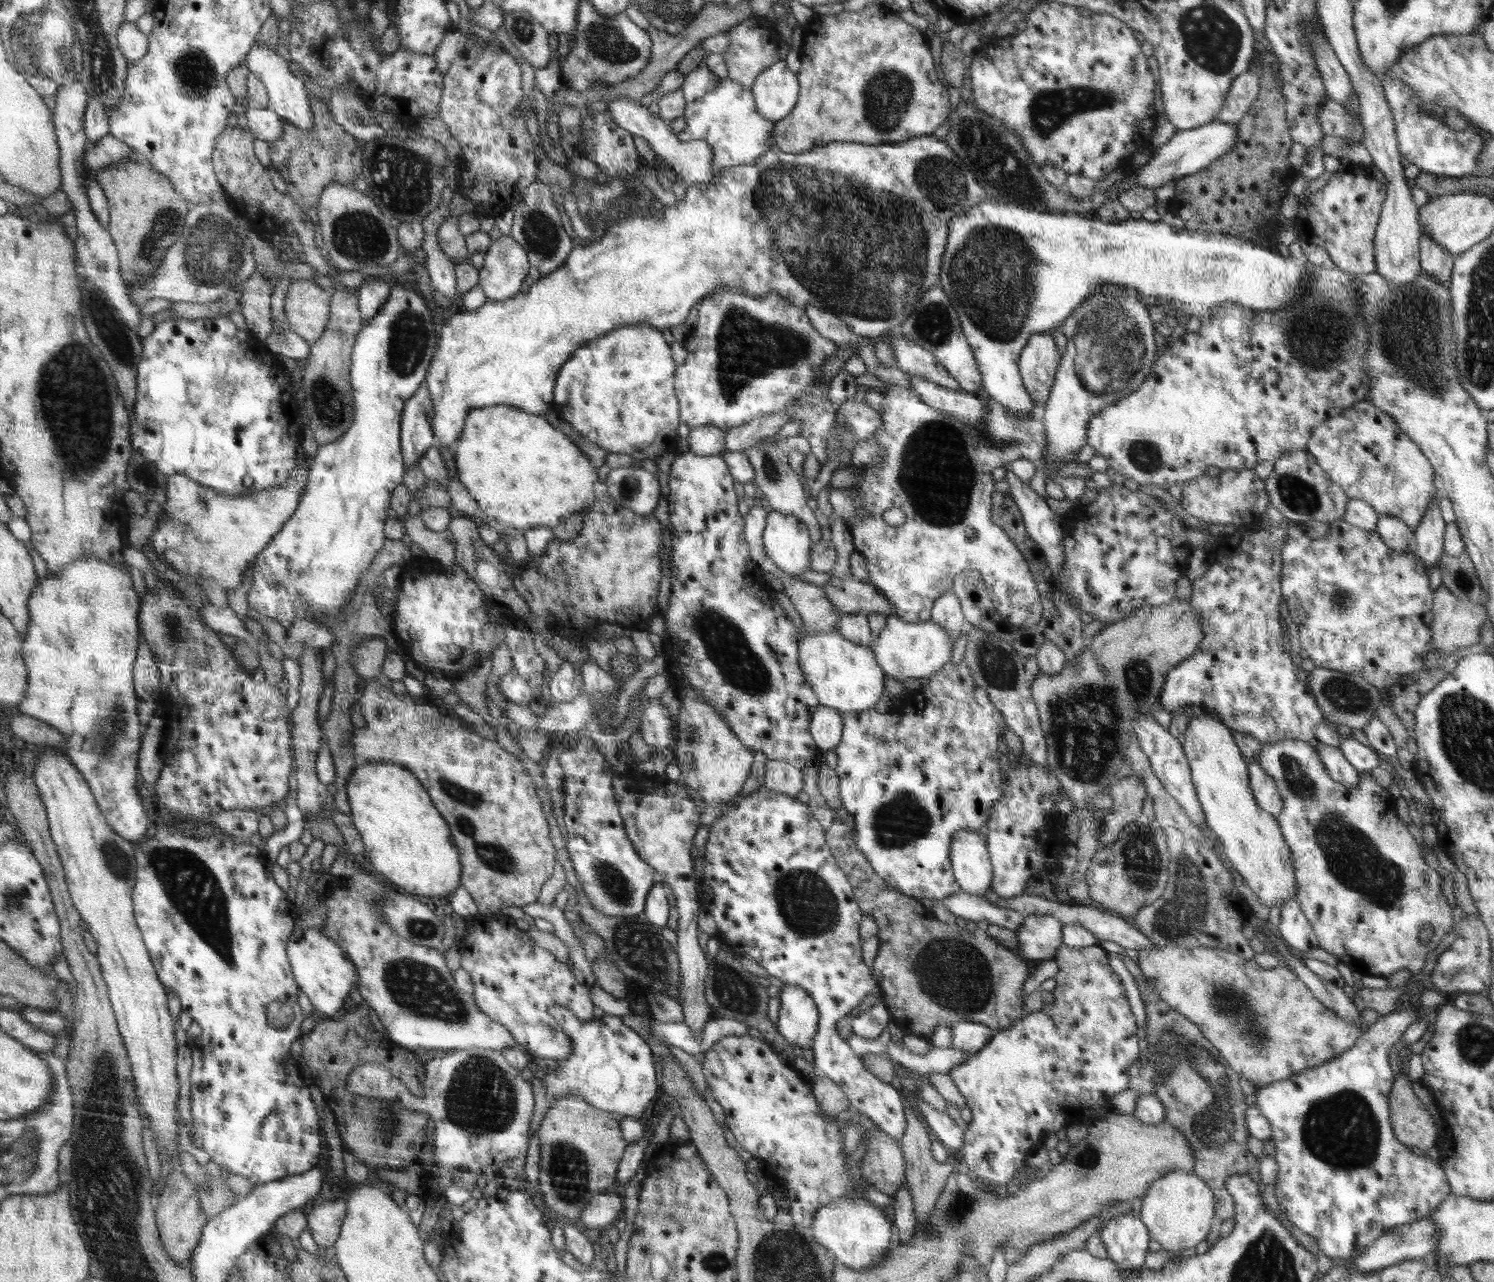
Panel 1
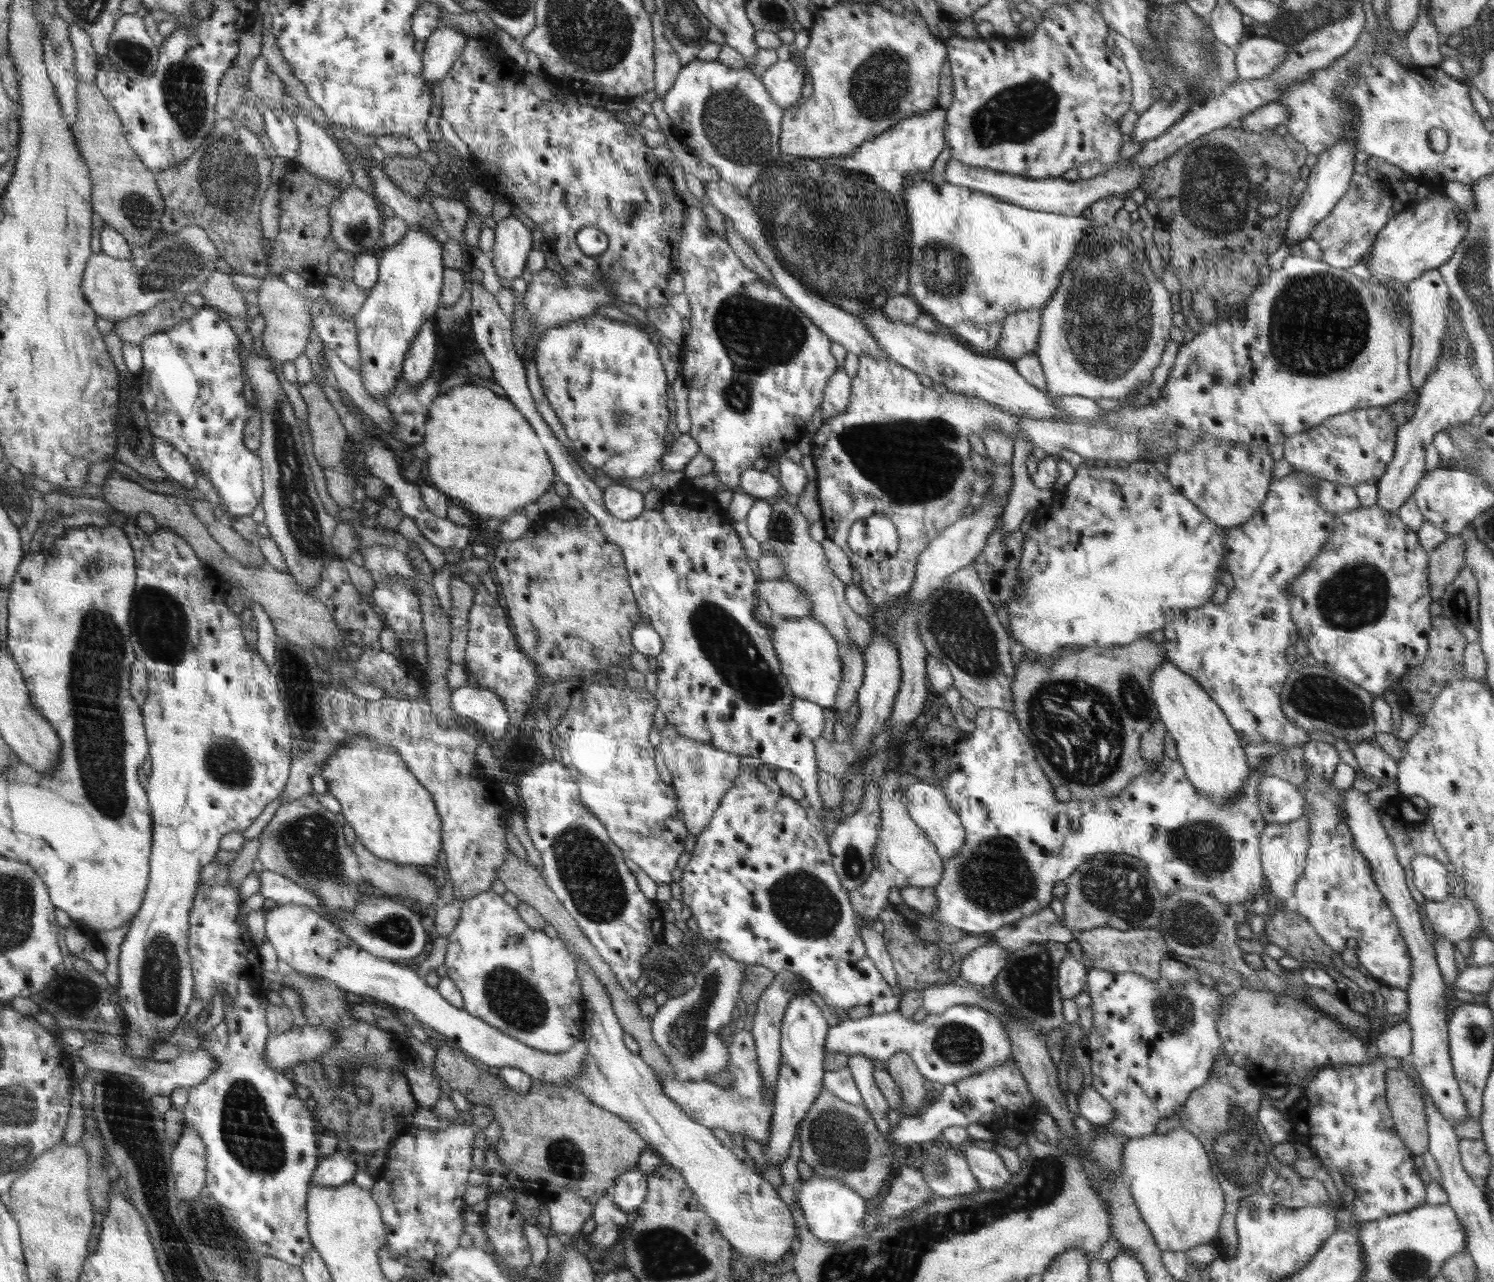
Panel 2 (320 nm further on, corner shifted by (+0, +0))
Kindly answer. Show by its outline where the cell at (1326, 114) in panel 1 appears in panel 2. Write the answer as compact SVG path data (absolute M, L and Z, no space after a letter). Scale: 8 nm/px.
M1272 102L1268 103L1256 112L1240 118L1240 120L1230 124L1229 126L1237 126L1250 132L1260 132L1266 129L1273 129L1279 124L1286 124L1290 113L1282 103Z

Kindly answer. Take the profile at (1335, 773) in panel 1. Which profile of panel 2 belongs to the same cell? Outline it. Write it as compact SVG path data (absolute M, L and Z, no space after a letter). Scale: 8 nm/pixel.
M1355 788L1346 791L1345 812L1347 825L1353 834L1356 848L1369 862L1371 873L1378 890L1383 894L1388 908L1392 911L1404 942L1408 947L1408 954L1412 963L1412 978L1407 993L1408 1009L1405 1017L1412 1032L1412 1048L1409 1056L1418 1079L1423 1084L1433 1105L1442 1113L1442 1116L1452 1125L1469 1118L1469 1112L1464 1104L1459 1084L1454 1078L1452 1062L1450 1062L1448 1048L1448 1024L1446 1022L1446 998L1444 998L1445 982L1443 981L1432 942L1426 938L1422 930L1422 921L1417 902L1412 898L1407 887L1405 874L1397 859L1394 843L1388 838L1377 808L1369 805L1366 793L1358 792Z

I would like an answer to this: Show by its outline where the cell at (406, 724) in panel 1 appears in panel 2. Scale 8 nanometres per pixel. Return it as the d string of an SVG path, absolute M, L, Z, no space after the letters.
M332 680L330 686L324 686L319 690L321 700L322 726L317 734L317 744L304 756L297 756L292 761L291 780L280 796L282 804L288 804L292 800L300 800L310 797L311 776L321 774L323 762L330 758L334 750L339 749L348 739L354 737L368 737L373 741L393 746L398 754L404 758L407 766L412 766L415 770L415 777L436 794L436 806L440 806L440 818L443 818L443 843L444 843L444 863L448 876L453 880L453 895L456 899L451 904L441 904L437 908L435 916L435 926L439 936L447 937L459 924L460 909L463 902L477 894L486 893L492 890L492 883L498 879L497 870L505 863L505 858L510 852L506 848L504 834L508 830L508 817L510 817L510 804L500 792L500 784L496 784L492 778L484 776L480 772L478 762L476 762L476 748L478 740L462 729L440 728L438 718L431 710L430 703L426 697L423 698L394 698L386 696L380 700L368 700L348 687L344 686L340 680Z

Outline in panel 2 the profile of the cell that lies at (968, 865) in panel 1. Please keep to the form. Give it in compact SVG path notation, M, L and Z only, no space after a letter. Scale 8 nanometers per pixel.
M915 782L905 790L904 801L911 819L926 833L942 858L951 859L962 845L965 845L965 828L955 810L948 803L947 796L934 785Z

